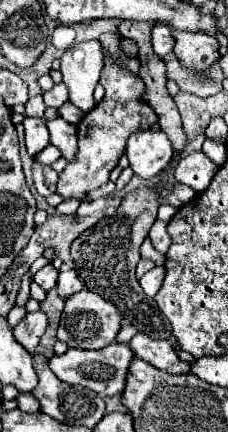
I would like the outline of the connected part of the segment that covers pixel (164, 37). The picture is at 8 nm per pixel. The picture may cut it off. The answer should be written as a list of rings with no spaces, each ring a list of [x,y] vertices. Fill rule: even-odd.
[[[154,25],[154,29],[152,29],[152,47],[160,57],[172,53],[172,43],[174,43],[174,37],[172,37],[168,25]]]

